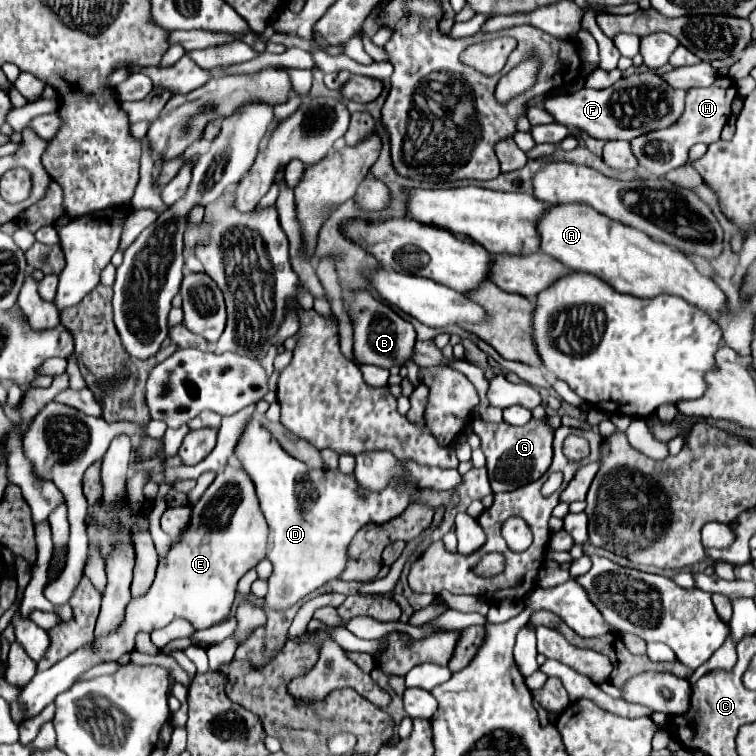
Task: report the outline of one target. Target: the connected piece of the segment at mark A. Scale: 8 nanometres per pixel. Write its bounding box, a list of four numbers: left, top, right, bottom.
[538,204,726,318]

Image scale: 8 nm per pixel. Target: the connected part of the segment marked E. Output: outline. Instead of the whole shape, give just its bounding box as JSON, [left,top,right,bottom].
[10,466,268,724]

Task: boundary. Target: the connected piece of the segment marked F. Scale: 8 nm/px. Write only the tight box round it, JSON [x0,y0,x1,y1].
[542,72,686,140]

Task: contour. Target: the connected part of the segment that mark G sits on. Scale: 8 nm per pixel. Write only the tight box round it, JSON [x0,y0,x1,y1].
[472,418,554,492]

